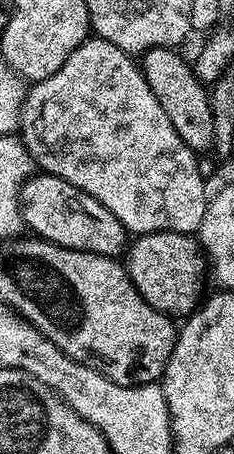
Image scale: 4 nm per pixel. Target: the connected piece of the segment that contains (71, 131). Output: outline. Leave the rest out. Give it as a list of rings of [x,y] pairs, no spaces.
[[[89,37],[84,40],[82,45],[78,45],[78,49],[74,49],[74,53],[70,53],[70,57],[66,57],[66,61],[62,61],[62,69],[58,69],[58,73],[33,82],[27,88],[24,96],[18,134],[23,139],[33,164],[43,174],[62,177],[75,187],[90,193],[90,197],[94,197],[94,201],[102,201],[102,205],[106,205],[106,209],[110,209],[110,213],[114,213],[114,217],[118,217],[133,236],[149,235],[155,231],[173,231],[183,235],[199,232],[202,217],[208,208],[210,195],[209,192],[204,192],[206,179],[200,175],[199,167],[196,164],[197,152],[192,151],[186,145],[186,141],[182,141],[182,137],[178,137],[178,129],[174,129],[174,125],[170,125],[170,117],[166,117],[166,109],[162,109],[158,97],[154,97],[137,60],[133,56],[127,55],[122,49],[118,49],[118,45],[99,37]]]

